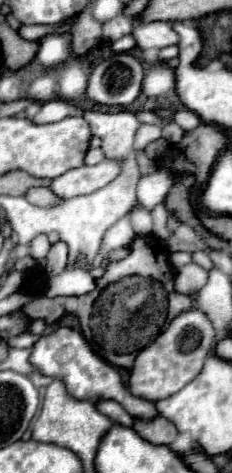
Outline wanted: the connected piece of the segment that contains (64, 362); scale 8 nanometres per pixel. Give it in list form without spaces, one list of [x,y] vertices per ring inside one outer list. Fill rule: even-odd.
[[[58,326],[56,332],[52,332],[50,336],[42,336],[34,346],[32,346],[32,356],[30,362],[38,368],[38,372],[46,374],[46,376],[54,376],[54,378],[62,378],[68,392],[74,398],[86,398],[86,400],[116,400],[132,418],[140,418],[140,420],[152,420],[158,416],[158,410],[154,406],[154,402],[142,400],[138,396],[132,396],[122,380],[120,374],[114,366],[106,364],[100,356],[94,356],[92,348],[86,344],[86,340],[82,338],[80,332],[66,328],[66,326]]]

